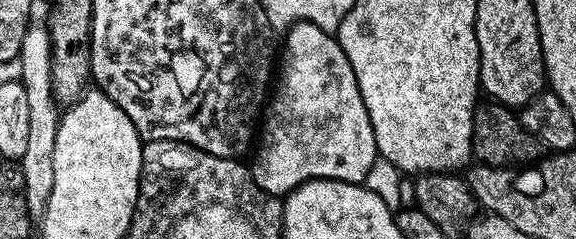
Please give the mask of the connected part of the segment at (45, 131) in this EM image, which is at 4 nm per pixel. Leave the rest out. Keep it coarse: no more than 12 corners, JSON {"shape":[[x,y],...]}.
{"shape":[[28,24],[17,58],[29,98],[21,146],[25,199],[42,218],[53,191],[61,106],[51,35]]}

